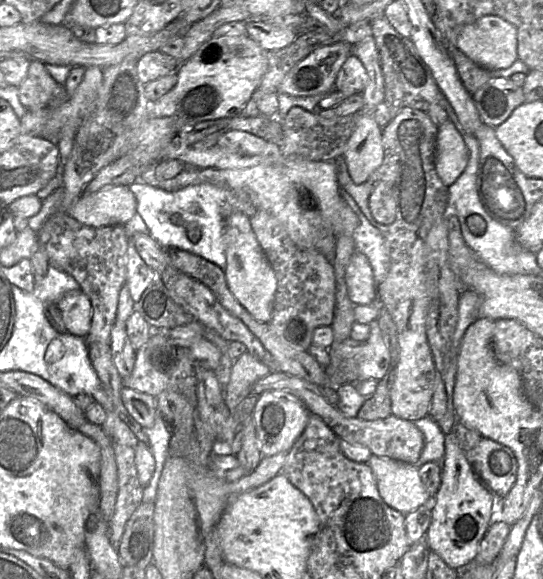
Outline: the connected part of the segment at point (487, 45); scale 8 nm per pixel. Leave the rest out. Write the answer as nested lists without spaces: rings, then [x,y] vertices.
[[[483,16],[464,26],[456,46],[487,70],[510,67],[517,59],[517,27],[498,16]]]

